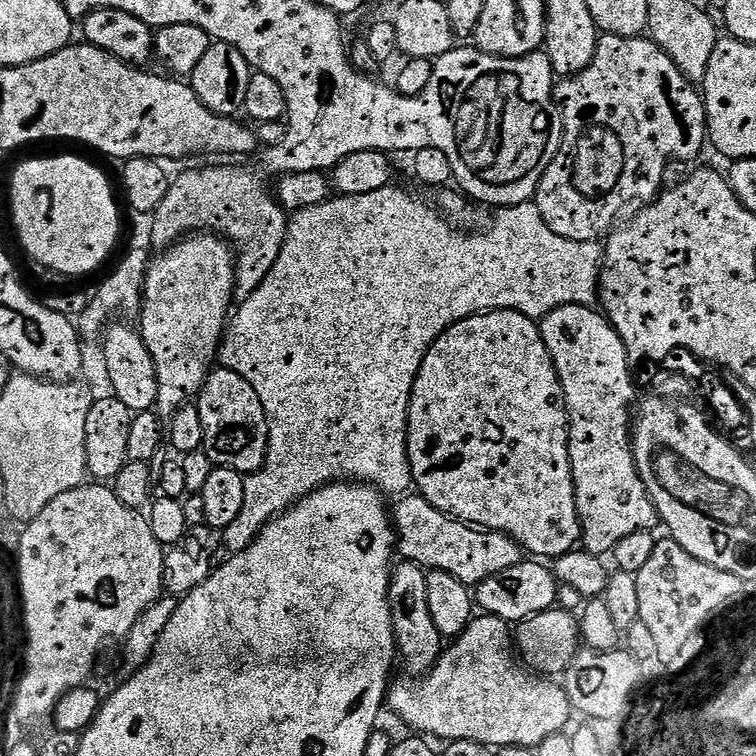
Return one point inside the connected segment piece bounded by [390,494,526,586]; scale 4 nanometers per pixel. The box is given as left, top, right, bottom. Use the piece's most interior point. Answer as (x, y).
(427, 537)

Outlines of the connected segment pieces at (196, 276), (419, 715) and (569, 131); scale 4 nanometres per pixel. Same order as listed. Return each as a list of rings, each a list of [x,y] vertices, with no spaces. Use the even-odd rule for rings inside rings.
[[[214,234],[187,237],[163,252],[165,253],[149,263],[141,297],[142,320],[138,326],[143,341],[154,358],[155,372],[158,374],[157,409],[161,415],[171,416],[199,393],[211,372],[218,354],[217,344],[226,330],[234,304],[236,267],[233,249]]]
[[[477,615],[468,629],[445,647],[440,654],[440,661],[429,670],[427,676],[415,682],[403,679],[397,679],[391,685],[386,697],[387,707],[392,707],[412,730],[428,738],[437,736],[443,742],[469,740],[486,744],[493,750],[510,746],[535,749],[546,738],[561,735],[567,729],[564,727],[568,719],[574,716],[567,692],[555,679],[533,674],[522,666],[514,651],[514,636],[509,621],[500,620],[497,616]]]
[[[601,35],[590,66],[577,76],[561,79],[555,85],[554,95],[564,123],[564,141],[554,162],[542,174],[534,203],[548,231],[562,238],[586,242],[607,237],[624,204],[635,200],[651,202],[660,195],[666,184],[664,171],[668,160],[692,160],[704,144],[706,148],[708,116],[704,113],[704,97],[651,38]]]

